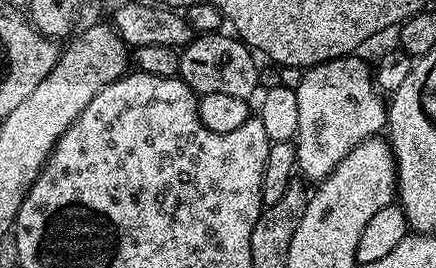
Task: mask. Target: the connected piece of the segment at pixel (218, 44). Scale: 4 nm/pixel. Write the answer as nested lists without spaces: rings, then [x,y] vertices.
[[[217,32],[193,37],[187,46],[179,51],[179,78],[197,96],[222,92],[225,96],[251,99],[260,82],[260,70],[256,67],[257,55],[231,33]]]

